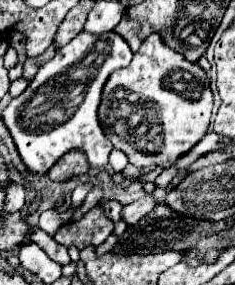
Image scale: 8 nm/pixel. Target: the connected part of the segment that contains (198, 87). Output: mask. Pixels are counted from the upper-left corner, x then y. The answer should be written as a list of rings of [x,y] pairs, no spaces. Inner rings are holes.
[[[150,34],[140,50],[134,54],[130,66],[114,70],[104,84],[102,102],[98,108],[104,134],[114,148],[126,152],[134,166],[170,166],[178,156],[186,154],[208,130],[212,112],[212,90],[208,86],[204,70],[196,62],[188,62],[180,52],[168,48],[160,34]]]

